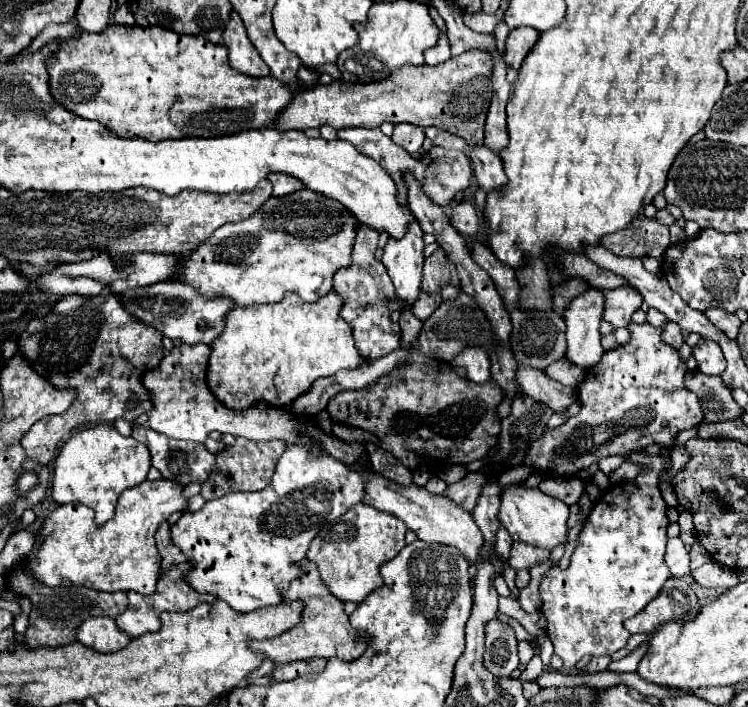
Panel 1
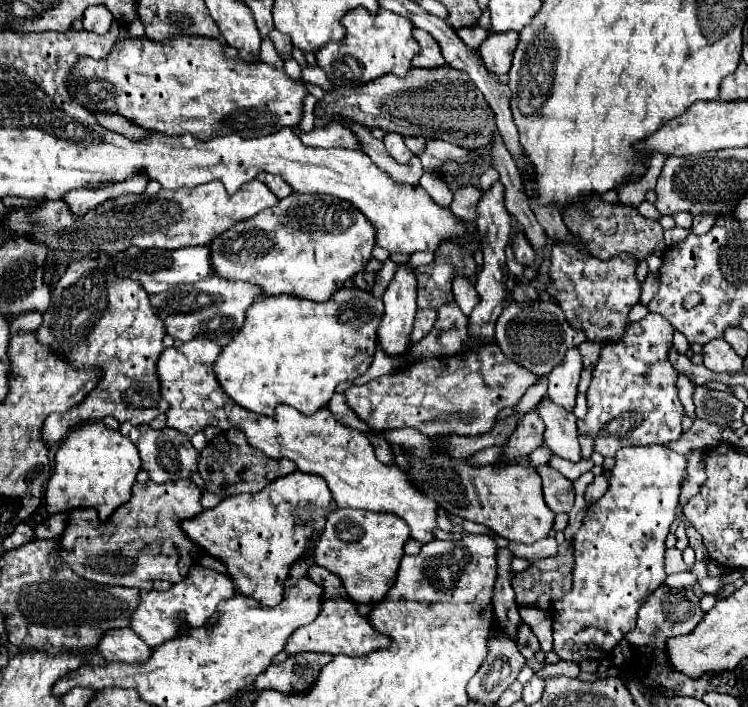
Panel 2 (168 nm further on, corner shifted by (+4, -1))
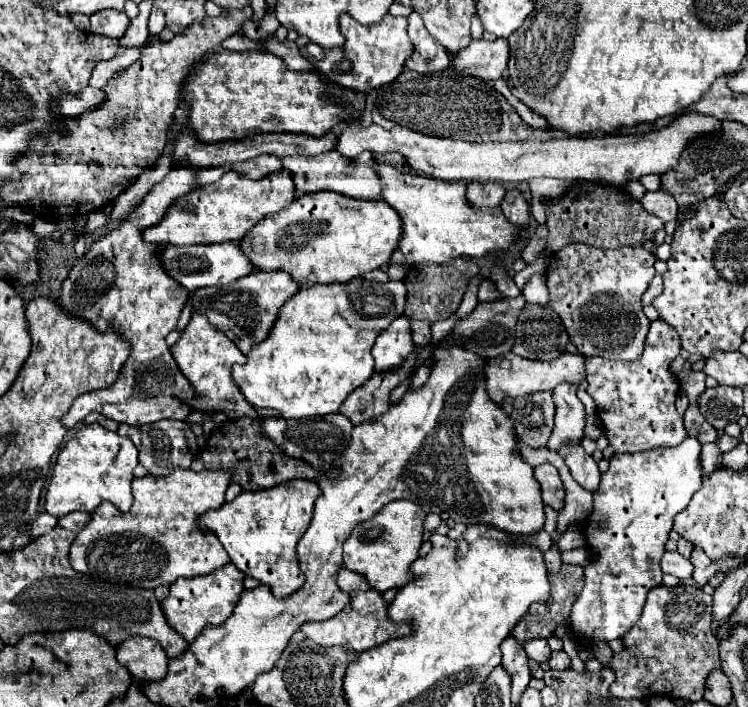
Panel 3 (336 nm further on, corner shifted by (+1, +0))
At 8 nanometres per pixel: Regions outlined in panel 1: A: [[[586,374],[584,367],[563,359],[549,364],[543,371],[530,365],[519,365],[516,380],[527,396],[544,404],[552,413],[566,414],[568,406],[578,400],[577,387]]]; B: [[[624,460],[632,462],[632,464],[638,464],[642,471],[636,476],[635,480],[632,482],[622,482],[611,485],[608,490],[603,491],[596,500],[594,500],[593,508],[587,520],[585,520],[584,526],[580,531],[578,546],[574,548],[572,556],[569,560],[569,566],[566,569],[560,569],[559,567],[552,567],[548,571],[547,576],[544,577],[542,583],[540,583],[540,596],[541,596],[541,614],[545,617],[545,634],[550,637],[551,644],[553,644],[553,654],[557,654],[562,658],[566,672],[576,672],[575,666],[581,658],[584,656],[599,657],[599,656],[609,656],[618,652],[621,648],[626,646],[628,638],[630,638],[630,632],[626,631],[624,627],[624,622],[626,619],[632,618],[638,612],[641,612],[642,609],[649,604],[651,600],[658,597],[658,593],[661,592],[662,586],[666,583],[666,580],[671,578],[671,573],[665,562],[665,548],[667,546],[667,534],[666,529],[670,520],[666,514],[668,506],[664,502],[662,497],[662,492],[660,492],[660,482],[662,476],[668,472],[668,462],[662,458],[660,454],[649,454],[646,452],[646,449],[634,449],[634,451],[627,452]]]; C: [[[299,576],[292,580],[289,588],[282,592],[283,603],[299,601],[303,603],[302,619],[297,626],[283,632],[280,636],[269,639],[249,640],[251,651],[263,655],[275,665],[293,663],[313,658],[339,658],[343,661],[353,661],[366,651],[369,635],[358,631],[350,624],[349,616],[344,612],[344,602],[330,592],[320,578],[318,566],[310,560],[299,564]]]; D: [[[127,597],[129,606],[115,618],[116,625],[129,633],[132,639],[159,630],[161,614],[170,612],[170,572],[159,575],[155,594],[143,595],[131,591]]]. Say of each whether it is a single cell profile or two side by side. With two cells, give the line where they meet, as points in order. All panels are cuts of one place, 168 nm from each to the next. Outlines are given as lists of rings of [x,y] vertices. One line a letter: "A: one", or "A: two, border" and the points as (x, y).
A: two, border (543, 370), (549, 377), (571, 385), (576, 389)
B: one
C: one
D: one

